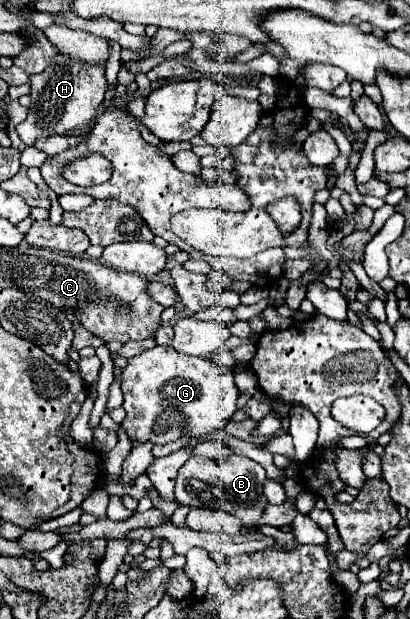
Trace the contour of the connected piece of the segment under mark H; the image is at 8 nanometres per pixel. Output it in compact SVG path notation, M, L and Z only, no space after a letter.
M57 53L53 63L39 75L31 75L31 107L29 115L23 123L17 125L17 133L21 141L31 147L37 139L49 135L67 135L71 129L89 125L91 119L97 117L99 105L103 103L105 91L109 89L105 79L105 67L97 67L95 63L81 63L81 59L69 59L67 55Z

